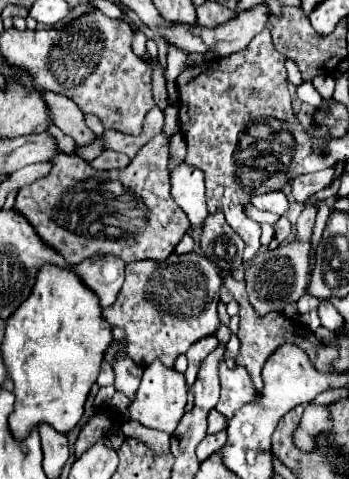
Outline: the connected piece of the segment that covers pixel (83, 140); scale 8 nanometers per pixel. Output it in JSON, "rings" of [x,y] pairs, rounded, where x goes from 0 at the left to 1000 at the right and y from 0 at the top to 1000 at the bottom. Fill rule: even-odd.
{"rings":[[[129,192],[129,213],[140,221],[152,259],[163,267],[175,267],[192,284],[203,284],[221,305],[249,305],[278,288],[272,276],[261,276],[249,267],[244,242],[221,225],[221,217],[209,217],[209,209],[198,209],[192,200],[175,200],[175,196]]]}

